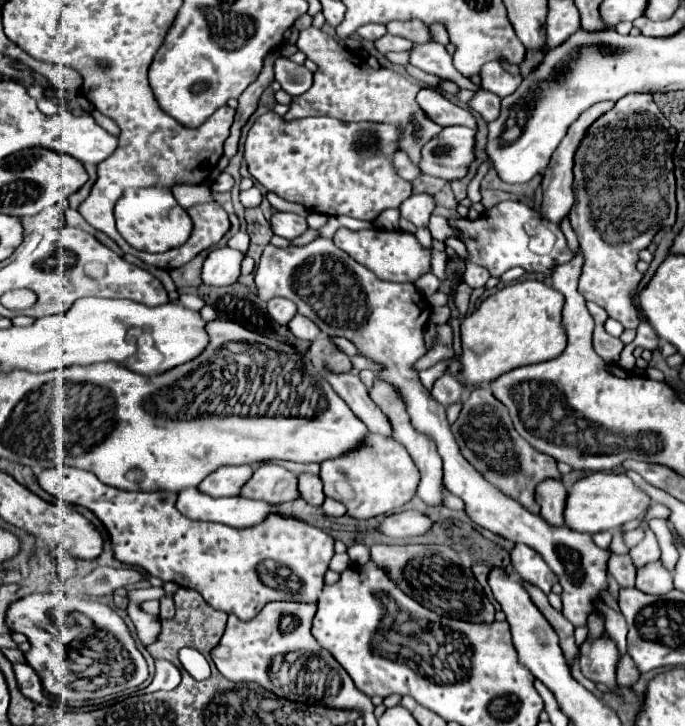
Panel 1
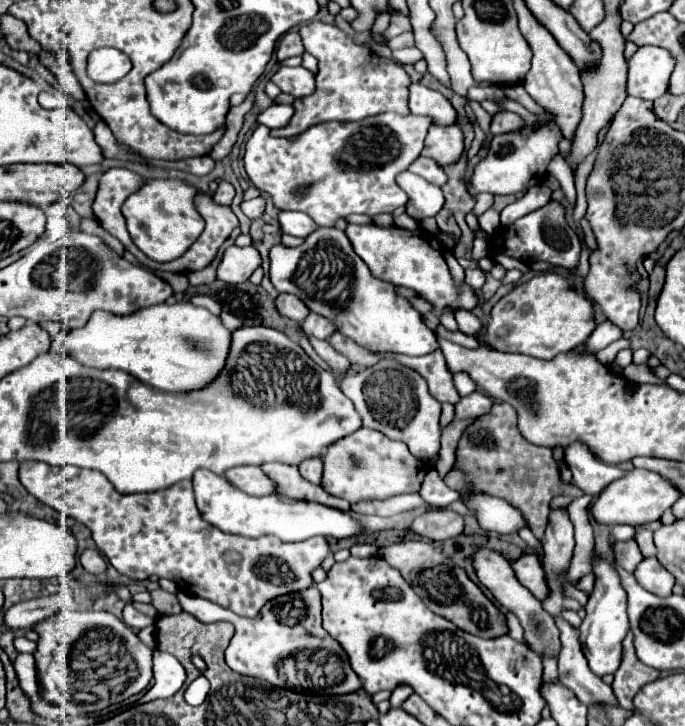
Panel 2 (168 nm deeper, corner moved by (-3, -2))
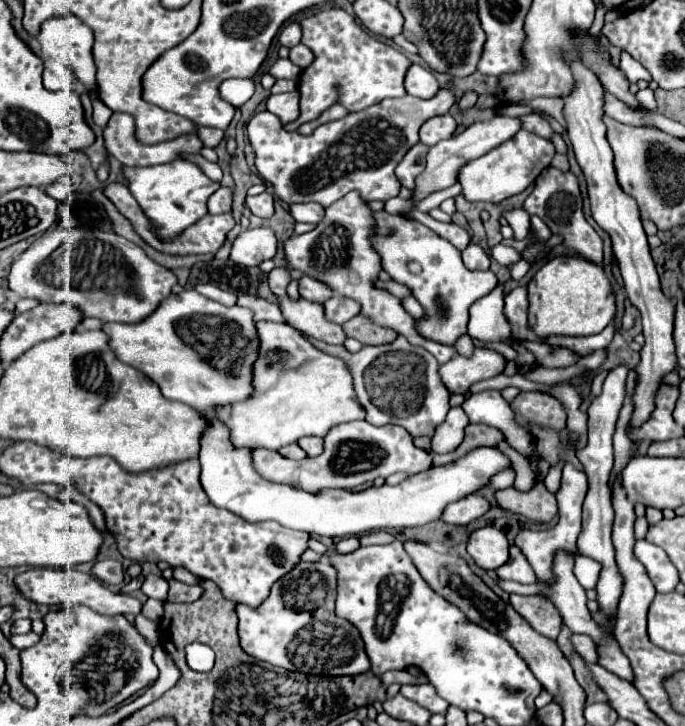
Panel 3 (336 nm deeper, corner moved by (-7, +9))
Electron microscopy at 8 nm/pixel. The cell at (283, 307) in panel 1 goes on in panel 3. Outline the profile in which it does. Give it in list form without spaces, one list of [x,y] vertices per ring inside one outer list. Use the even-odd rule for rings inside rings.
[[[303,276],[299,280],[299,294],[301,294],[301,298],[311,300],[311,302],[319,302],[319,304],[323,304],[325,300],[329,300],[333,296],[333,292],[329,292],[329,288],[325,288],[321,282],[317,282],[309,276]]]

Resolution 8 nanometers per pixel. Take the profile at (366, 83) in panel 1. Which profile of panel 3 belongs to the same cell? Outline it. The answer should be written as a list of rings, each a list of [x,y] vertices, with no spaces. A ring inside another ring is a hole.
[[[331,8],[313,14],[301,20],[301,28],[301,42],[313,50],[315,62],[307,68],[307,72],[303,70],[299,78],[301,114],[295,122],[285,124],[285,130],[297,130],[303,122],[315,120],[323,110],[331,108],[333,104],[341,104],[349,112],[355,112],[379,102],[381,98],[407,94],[403,80],[411,66],[411,60],[393,46],[365,34],[365,30],[345,10]]]

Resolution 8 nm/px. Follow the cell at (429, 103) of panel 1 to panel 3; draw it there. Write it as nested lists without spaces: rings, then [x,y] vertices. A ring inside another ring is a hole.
[[[413,64],[407,70],[405,88],[407,88],[407,94],[417,96],[417,98],[431,98],[431,96],[435,96],[439,92],[439,84],[437,84],[435,76],[427,68],[423,68],[419,64]]]

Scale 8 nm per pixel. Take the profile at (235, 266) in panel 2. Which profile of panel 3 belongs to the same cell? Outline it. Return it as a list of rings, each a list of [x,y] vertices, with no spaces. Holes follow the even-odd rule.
[[[269,228],[243,230],[233,242],[231,260],[239,266],[259,266],[263,260],[273,258],[277,252],[277,238]]]

